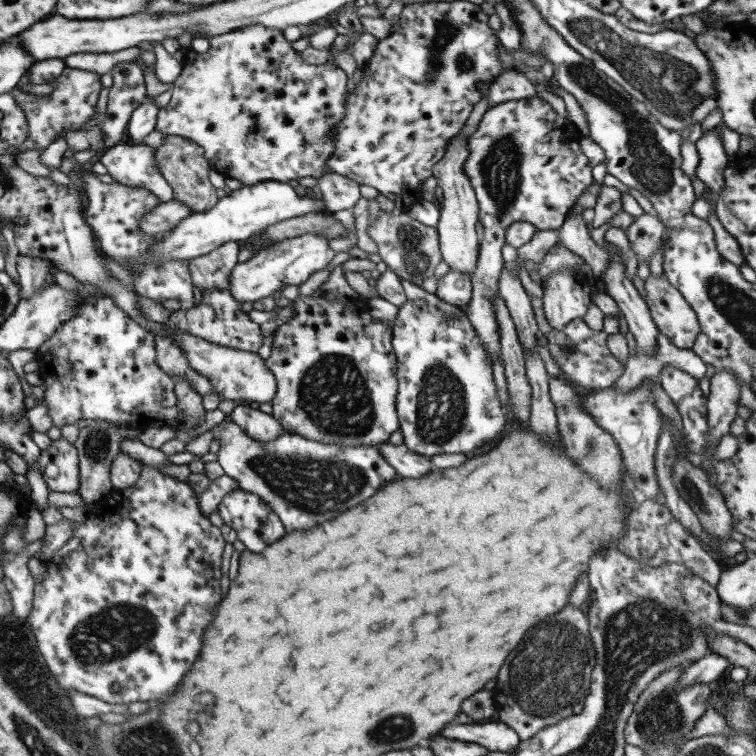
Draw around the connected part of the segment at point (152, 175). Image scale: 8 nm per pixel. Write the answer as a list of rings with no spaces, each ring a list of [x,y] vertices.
[[[120,143],[108,148],[106,152],[96,157],[96,159],[106,166],[107,173],[113,177],[114,182],[130,187],[146,188],[154,195],[160,197],[160,202],[166,202],[172,199],[172,187],[160,174],[156,159],[154,159],[154,152],[156,152],[156,148],[144,145],[144,143],[141,145]]]

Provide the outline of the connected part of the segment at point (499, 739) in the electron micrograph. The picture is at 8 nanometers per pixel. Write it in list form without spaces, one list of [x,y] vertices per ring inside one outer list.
[[[474,722],[456,724],[444,728],[440,733],[446,740],[460,740],[484,745],[491,752],[509,751],[520,744],[520,736],[512,728],[500,722]]]

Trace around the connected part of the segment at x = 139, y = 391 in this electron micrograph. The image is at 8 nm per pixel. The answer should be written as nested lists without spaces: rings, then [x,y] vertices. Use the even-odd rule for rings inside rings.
[[[88,297],[78,313],[36,350],[46,372],[45,401],[52,424],[58,428],[78,420],[108,420],[145,431],[181,426],[175,382],[156,362],[154,335],[122,312],[114,300]]]

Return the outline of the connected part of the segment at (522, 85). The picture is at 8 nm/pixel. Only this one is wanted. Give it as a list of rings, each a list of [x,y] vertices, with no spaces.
[[[518,69],[504,70],[489,86],[489,107],[504,101],[538,96],[537,87]]]

